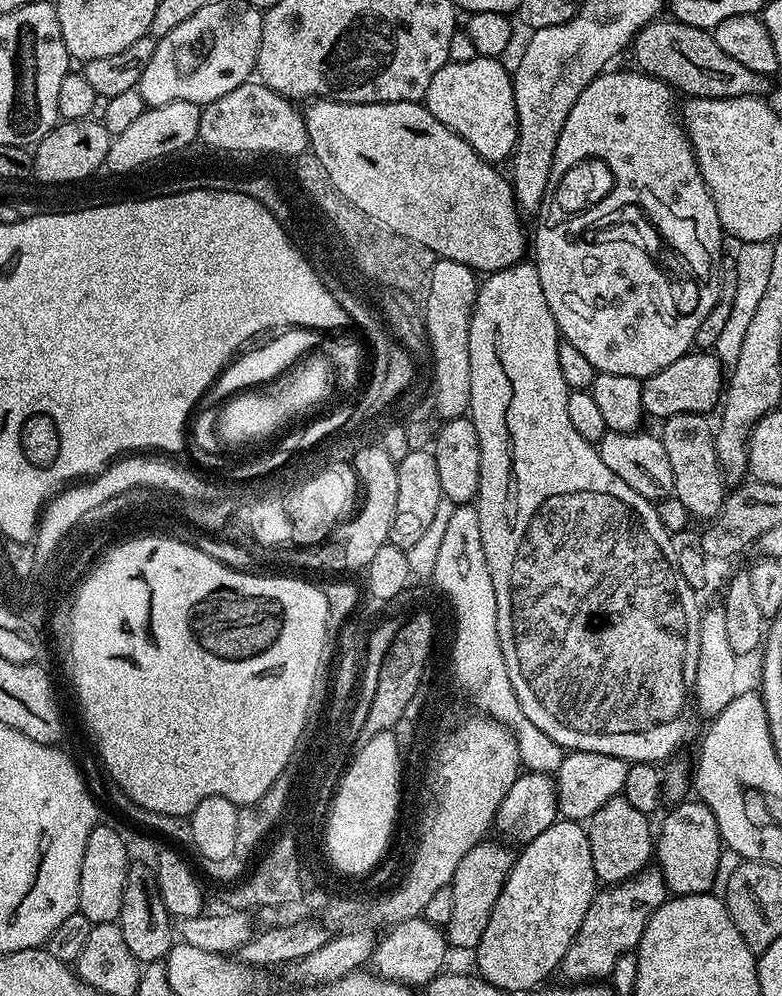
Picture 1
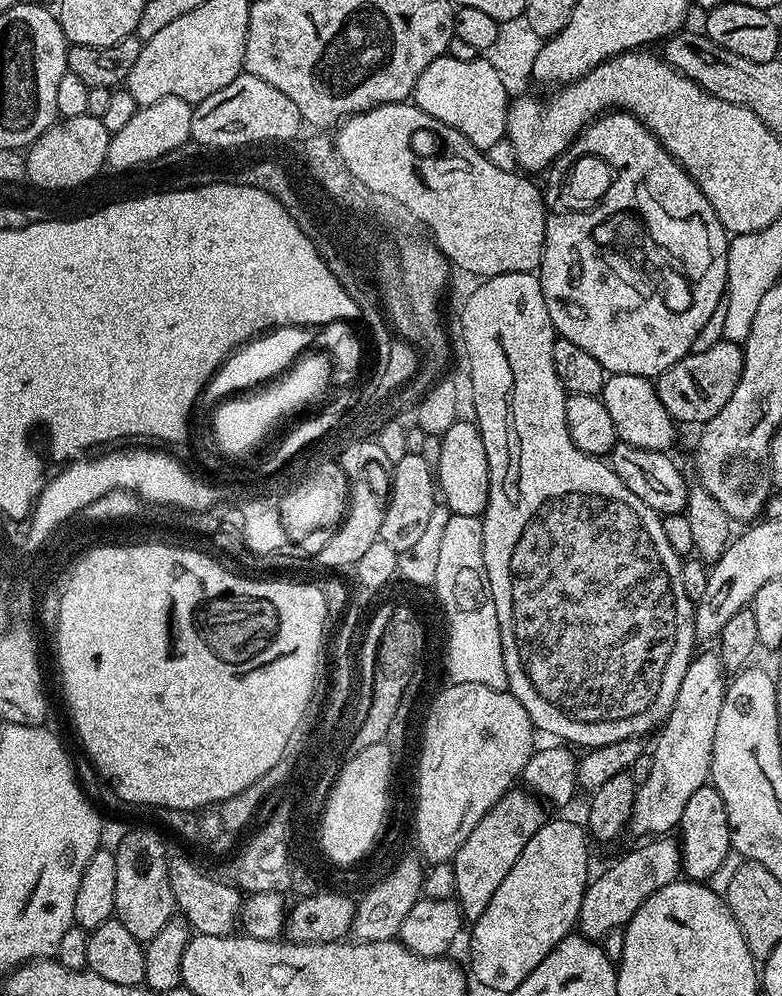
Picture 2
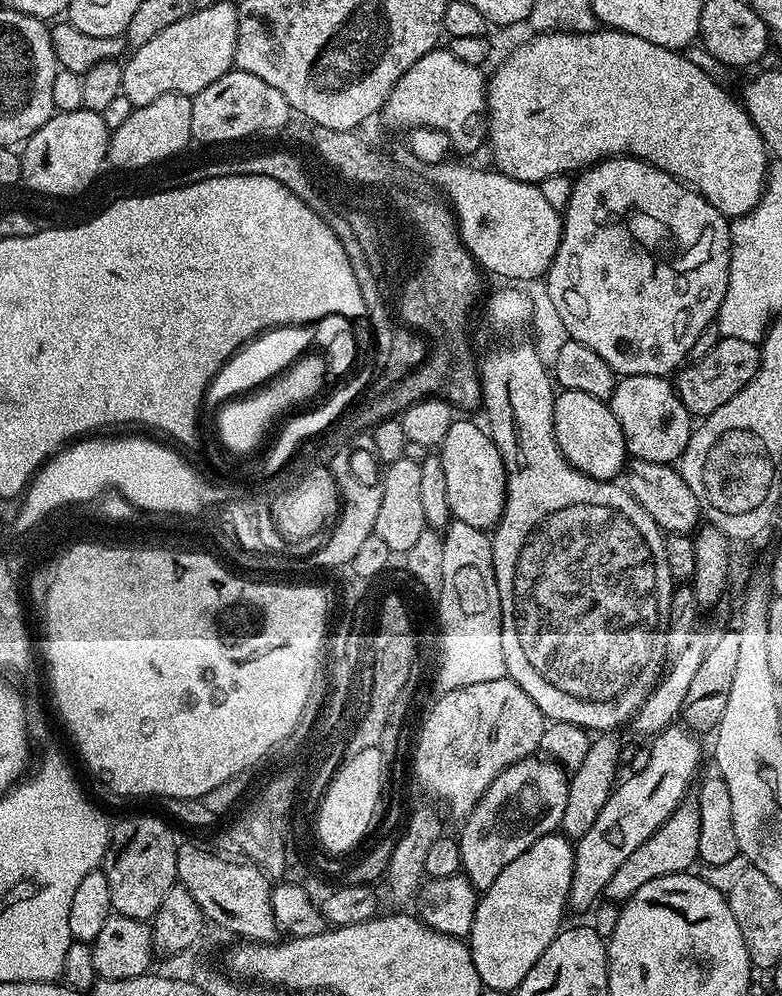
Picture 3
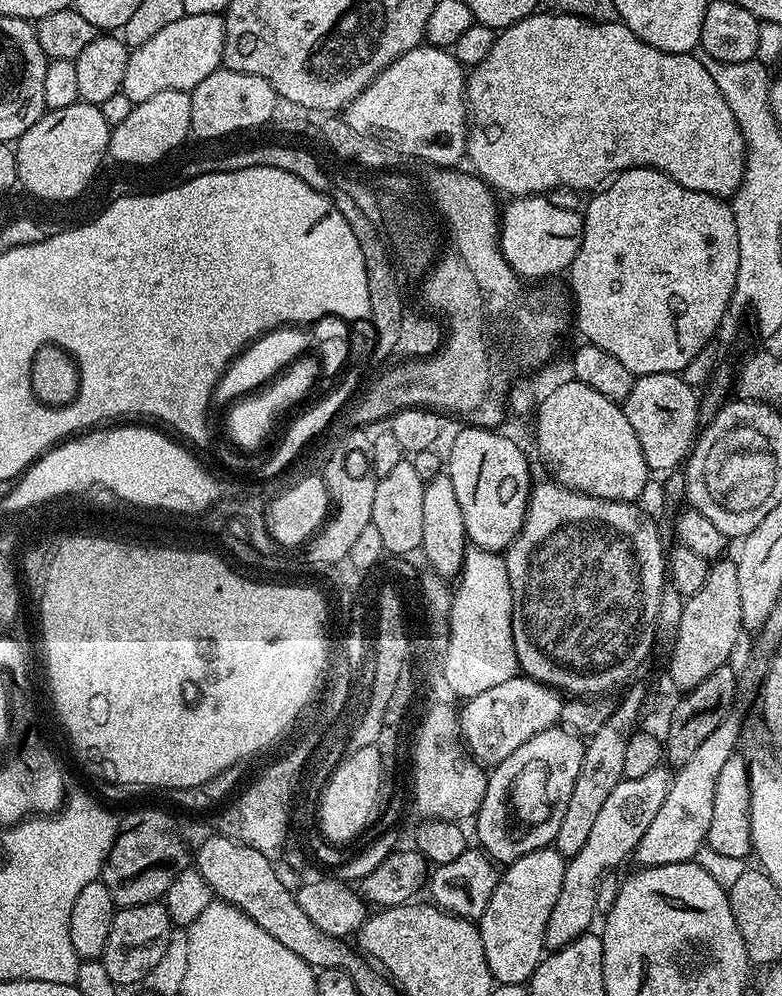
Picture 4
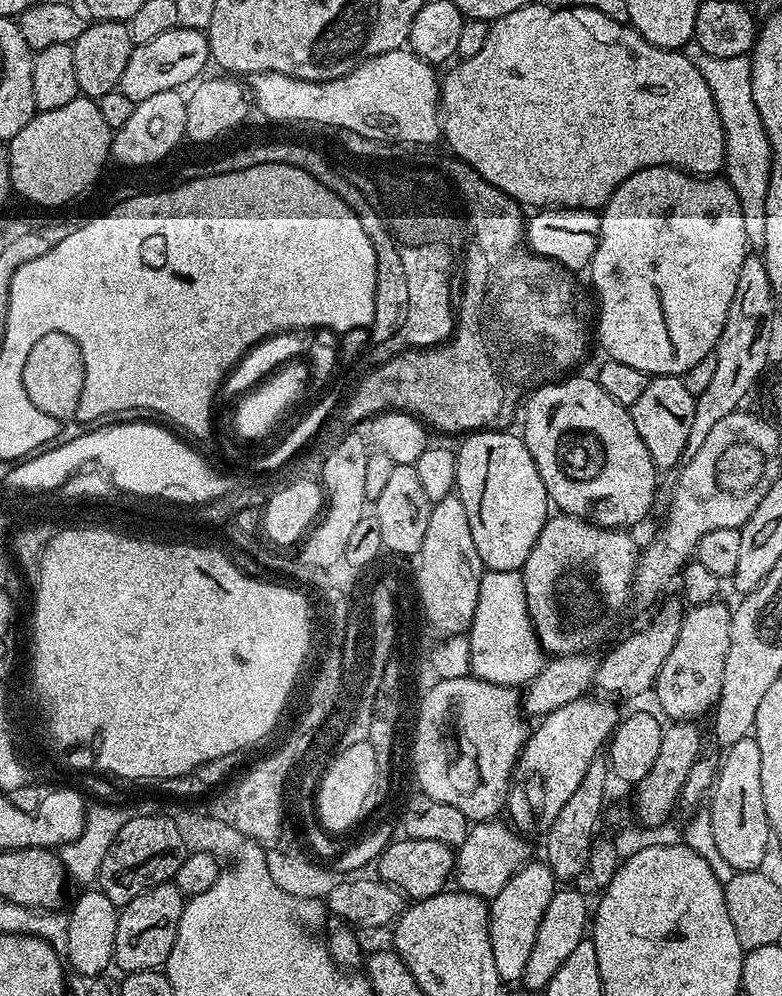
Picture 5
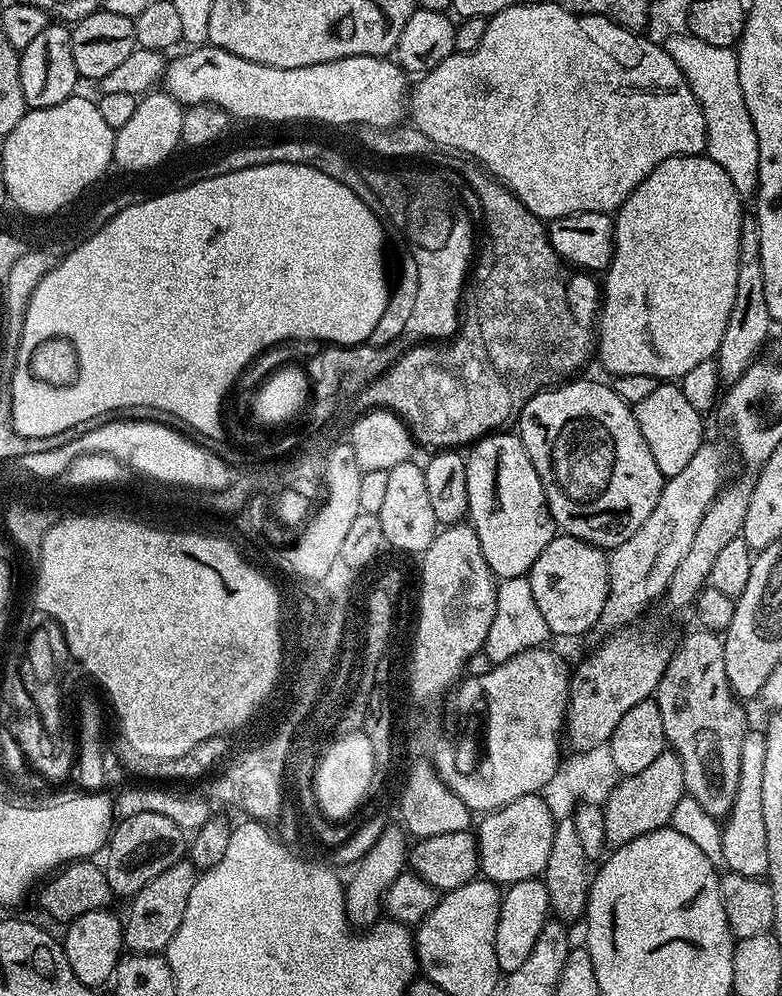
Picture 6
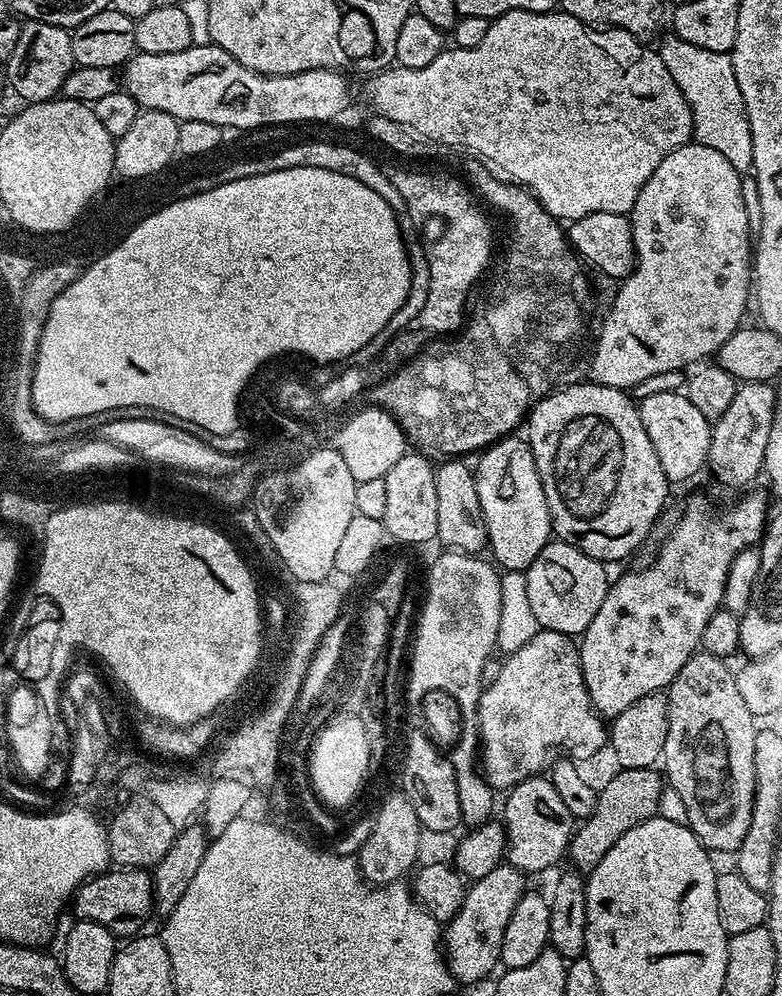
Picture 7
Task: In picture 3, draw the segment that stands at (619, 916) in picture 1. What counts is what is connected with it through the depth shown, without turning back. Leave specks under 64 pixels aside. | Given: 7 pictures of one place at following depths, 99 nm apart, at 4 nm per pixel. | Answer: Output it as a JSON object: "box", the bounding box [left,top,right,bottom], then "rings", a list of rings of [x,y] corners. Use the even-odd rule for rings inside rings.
{"box":[604,798,698,902],"rings":[[[686,798],[674,810],[674,814],[670,814],[670,818],[666,818],[666,822],[662,822],[662,826],[658,826],[658,830],[654,830],[654,834],[650,834],[650,838],[642,842],[642,846],[638,846],[638,850],[634,850],[634,854],[630,854],[626,862],[622,862],[622,866],[618,866],[614,878],[610,878],[604,888],[604,896],[612,902],[629,900],[634,890],[646,886],[646,882],[662,878],[666,874],[689,871],[693,867],[691,864],[695,865],[697,860],[698,806],[695,799]]]}

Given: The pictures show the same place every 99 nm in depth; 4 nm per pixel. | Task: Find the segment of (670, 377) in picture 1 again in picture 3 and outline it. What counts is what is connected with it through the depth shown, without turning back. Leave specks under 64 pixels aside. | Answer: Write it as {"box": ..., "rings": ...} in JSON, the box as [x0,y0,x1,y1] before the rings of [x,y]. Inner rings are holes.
{"box":[675,338,760,417],"rings":[[[721,338],[706,358],[685,363],[675,373],[676,393],[678,398],[682,398],[682,406],[686,406],[693,417],[706,417],[718,410],[718,406],[726,406],[738,390],[745,388],[750,378],[754,378],[759,365],[760,349],[757,345],[742,342],[739,338]]]}

